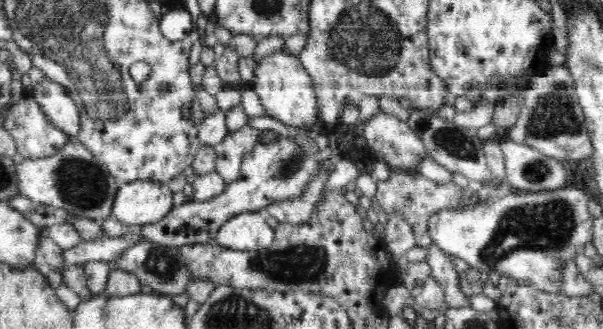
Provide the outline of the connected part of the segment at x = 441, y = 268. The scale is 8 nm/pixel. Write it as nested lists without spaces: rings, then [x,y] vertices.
[[[432,242],[425,260],[432,269],[431,276],[444,289],[446,310],[448,308],[462,308],[462,306],[470,307],[469,297],[460,291],[460,273],[456,270],[453,256],[444,252]]]

